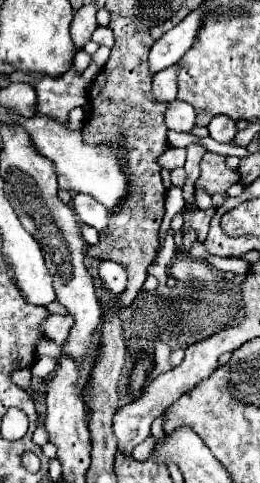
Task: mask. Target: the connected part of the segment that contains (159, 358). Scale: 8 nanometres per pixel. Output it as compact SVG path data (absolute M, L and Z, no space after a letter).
M160 339L154 343L154 368L149 374L149 381L173 368L169 362L170 353L171 349Z

